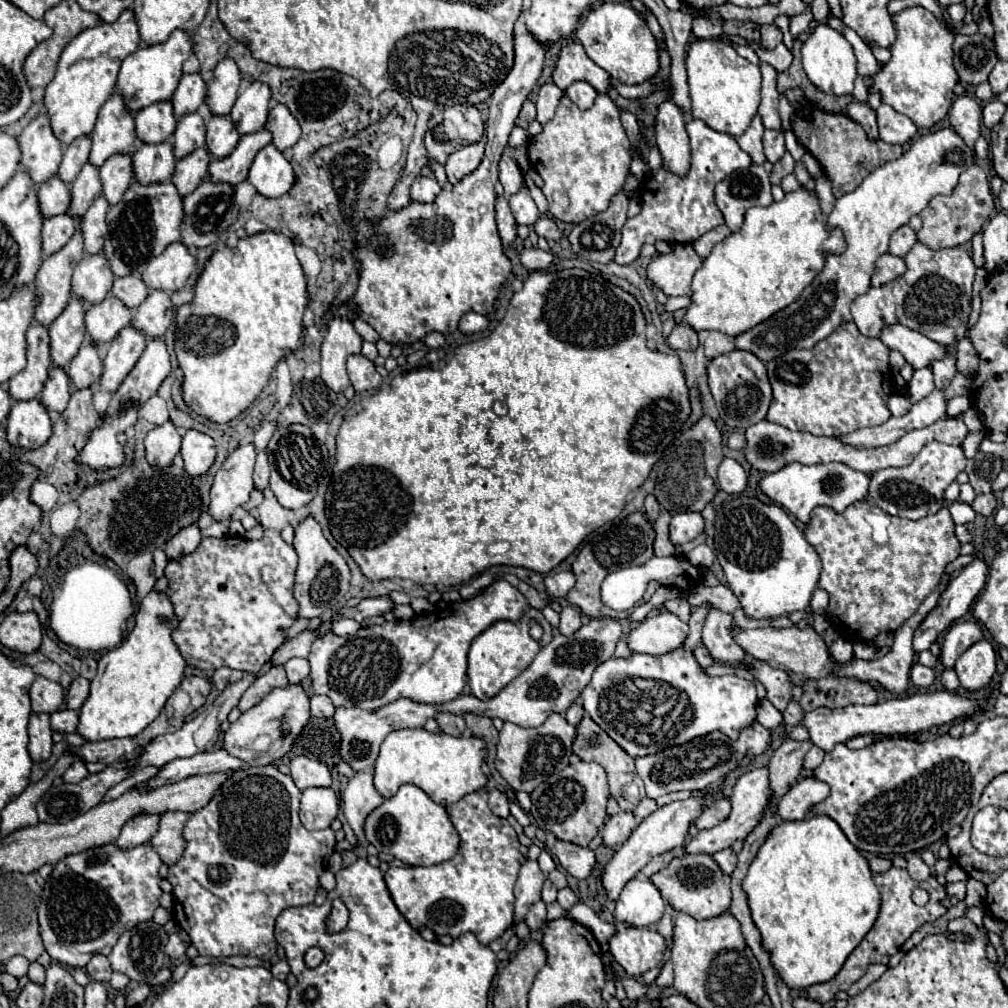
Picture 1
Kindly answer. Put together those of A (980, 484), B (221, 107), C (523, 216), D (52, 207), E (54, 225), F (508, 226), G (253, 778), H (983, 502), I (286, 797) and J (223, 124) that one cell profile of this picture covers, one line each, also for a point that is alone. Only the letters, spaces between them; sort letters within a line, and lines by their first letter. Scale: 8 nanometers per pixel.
A
B
C
D
E
F
G I
H
J

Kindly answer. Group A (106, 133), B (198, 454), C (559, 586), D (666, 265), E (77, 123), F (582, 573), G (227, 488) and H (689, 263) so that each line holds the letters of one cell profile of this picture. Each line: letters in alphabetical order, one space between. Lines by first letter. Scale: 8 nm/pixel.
A
B
C
D H
E
F
G

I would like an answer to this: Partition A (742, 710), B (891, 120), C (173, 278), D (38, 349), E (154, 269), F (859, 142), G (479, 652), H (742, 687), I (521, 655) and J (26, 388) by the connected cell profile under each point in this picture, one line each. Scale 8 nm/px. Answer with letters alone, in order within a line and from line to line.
A H
B
C E
D J
F
G I

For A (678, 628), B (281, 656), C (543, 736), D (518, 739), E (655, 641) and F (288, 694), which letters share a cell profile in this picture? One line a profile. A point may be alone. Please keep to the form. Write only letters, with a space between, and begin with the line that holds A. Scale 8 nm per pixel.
A E
B
C D
F

